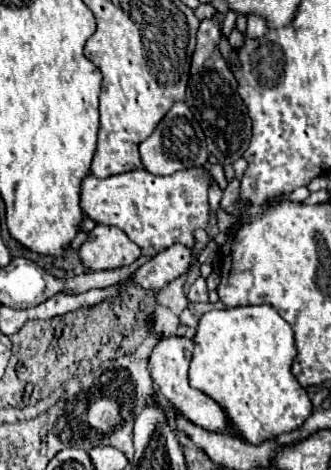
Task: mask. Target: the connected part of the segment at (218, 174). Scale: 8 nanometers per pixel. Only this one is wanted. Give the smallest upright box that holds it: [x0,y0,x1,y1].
[203,162,227,190]

